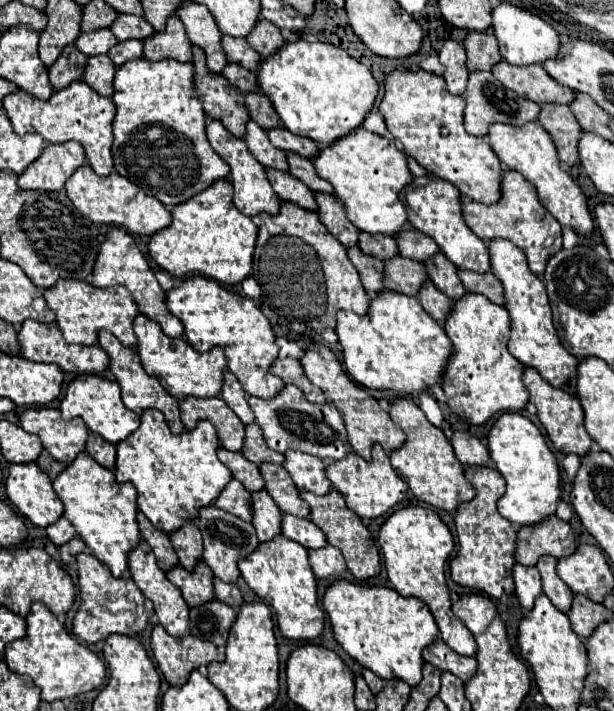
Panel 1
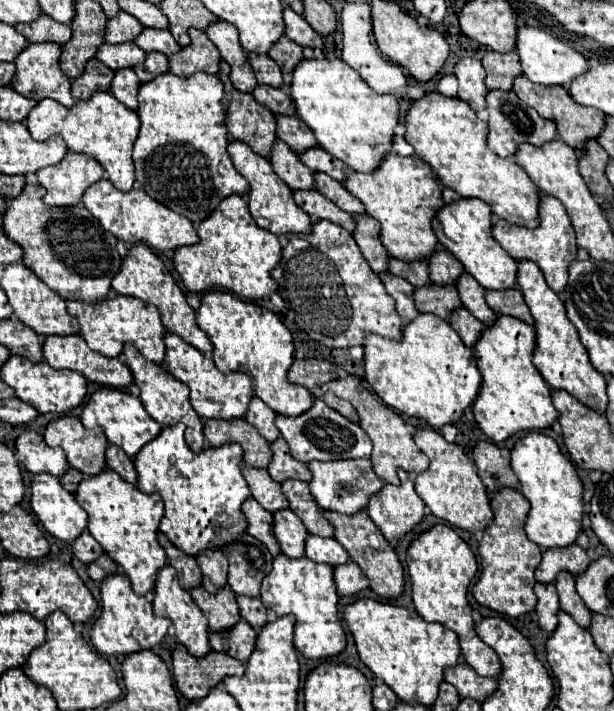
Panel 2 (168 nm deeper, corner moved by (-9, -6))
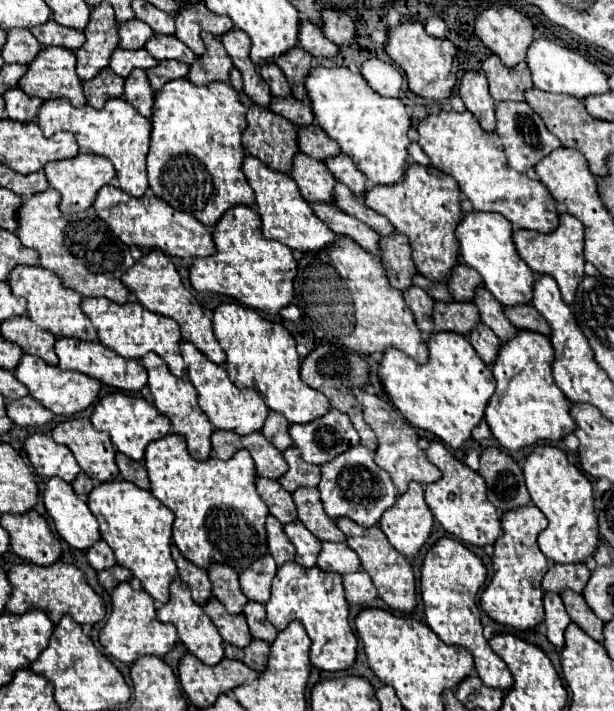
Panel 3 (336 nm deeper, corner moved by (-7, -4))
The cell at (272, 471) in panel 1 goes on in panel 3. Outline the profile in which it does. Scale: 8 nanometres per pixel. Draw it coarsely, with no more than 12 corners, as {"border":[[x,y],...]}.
{"border":[[319,491],[293,493],[299,521],[319,539],[343,543],[345,535],[323,511]]}

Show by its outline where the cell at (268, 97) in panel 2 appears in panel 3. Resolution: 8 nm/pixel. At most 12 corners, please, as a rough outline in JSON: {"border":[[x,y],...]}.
{"border":[[273,97],[269,109],[293,125],[311,125],[309,101]]}

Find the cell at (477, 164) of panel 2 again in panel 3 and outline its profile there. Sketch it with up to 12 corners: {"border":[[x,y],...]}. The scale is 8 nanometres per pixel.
{"border":[[469,111],[417,125],[431,165],[475,211],[549,233],[547,187],[507,165],[497,133]]}

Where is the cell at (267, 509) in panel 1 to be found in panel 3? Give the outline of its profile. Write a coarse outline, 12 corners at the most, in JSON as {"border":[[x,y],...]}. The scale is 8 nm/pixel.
{"border":[[299,519],[283,525],[295,545],[295,563],[313,567],[319,555],[319,539]]}

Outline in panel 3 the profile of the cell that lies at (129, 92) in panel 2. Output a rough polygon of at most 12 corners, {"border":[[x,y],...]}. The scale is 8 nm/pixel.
{"border":[[143,69],[125,79],[123,99],[151,117],[153,95]]}

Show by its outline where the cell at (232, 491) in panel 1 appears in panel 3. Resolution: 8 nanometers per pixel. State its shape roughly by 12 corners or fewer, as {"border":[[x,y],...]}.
{"border":[[267,515],[267,547],[277,565],[293,561],[283,525]]}

